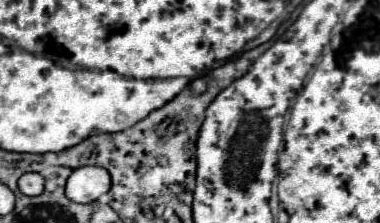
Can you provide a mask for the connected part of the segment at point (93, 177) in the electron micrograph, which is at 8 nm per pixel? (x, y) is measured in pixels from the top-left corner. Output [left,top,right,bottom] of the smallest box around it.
[66,166,110,202]

